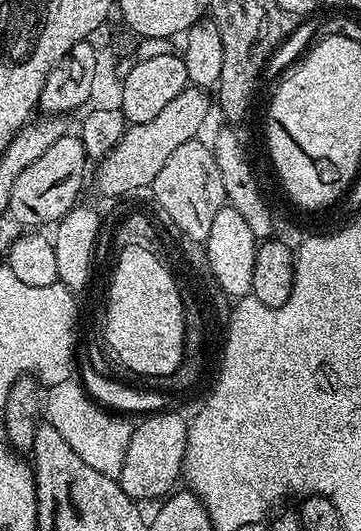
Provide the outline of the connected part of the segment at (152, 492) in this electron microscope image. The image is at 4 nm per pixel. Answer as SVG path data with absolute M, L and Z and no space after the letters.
M174 410L147 415L139 422L133 427L118 481L128 496L137 502L143 502L165 497L174 488L174 482L179 481L183 471L185 446L188 443L188 422L186 418L174 413Z

